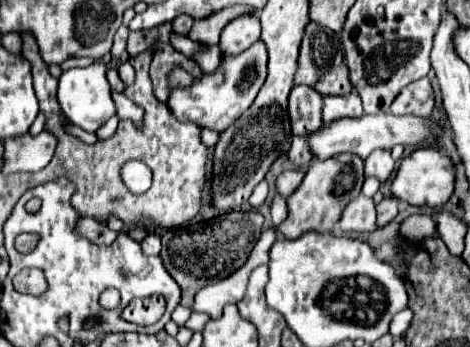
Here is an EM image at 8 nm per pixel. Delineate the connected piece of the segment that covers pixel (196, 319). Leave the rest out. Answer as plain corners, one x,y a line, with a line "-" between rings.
192,313
190,319
184,323
184,327
188,327
190,331
202,331
208,319
210,319
210,317
206,317
206,315
202,315
202,313

